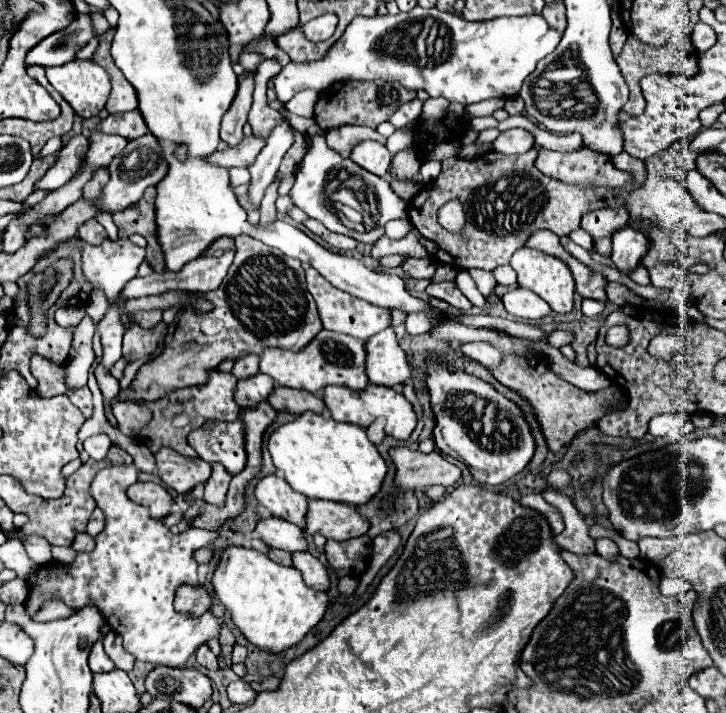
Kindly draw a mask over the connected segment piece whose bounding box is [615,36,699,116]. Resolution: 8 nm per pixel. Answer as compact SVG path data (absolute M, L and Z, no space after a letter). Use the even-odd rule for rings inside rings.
M629 36L627 42L625 42L625 46L623 46L623 50L621 50L621 54L615 58L615 62L617 62L617 66L621 68L621 74L625 76L625 82L627 82L627 86L629 86L629 90L631 90L629 102L623 106L623 112L627 112L627 114L631 114L631 116L637 116L637 114L641 114L641 112L645 110L645 98L643 98L643 94L641 94L641 88L639 88L639 80L641 80L645 74L655 74L655 72L659 72L659 74L683 74L683 76L693 76L693 74L699 72L697 54L695 54L695 48L693 48L693 44L691 44L691 38L687 38L687 42L679 38L677 44L669 42L669 44L661 46L661 48L653 48L653 46L641 44L637 38Z

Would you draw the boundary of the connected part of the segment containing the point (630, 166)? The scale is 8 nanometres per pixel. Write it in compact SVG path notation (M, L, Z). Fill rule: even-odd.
M627 152L617 154L617 156L613 158L613 162L617 162L617 170L625 170L625 172L633 174L633 186L645 180L645 174L647 174L647 172L645 172L643 162L637 160L637 158L633 158L633 156L629 156Z

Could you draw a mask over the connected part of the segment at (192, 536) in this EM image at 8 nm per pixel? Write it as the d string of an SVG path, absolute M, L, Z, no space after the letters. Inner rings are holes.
M109 466L103 468L95 474L91 482L91 496L95 504L103 510L105 514L105 530L95 538L97 546L93 552L81 552L77 554L75 562L71 566L63 564L53 564L49 568L39 568L35 576L29 580L29 606L27 610L33 614L43 600L51 596L59 596L69 608L83 608L85 604L95 604L99 606L101 614L105 616L107 624L111 626L113 632L123 636L125 648L137 658L153 664L165 664L165 666L183 666L195 650L209 642L211 638L219 636L221 622L219 618L213 616L213 612L203 614L201 618L191 618L189 614L177 614L173 608L173 598L175 590L181 584L193 584L197 586L197 562L193 558L193 552L201 546L209 546L219 538L219 532L213 530L199 530L199 528L189 528L179 534L171 534L167 526L155 518L149 516L149 510L133 504L127 498L127 488L137 482L139 470L131 466Z

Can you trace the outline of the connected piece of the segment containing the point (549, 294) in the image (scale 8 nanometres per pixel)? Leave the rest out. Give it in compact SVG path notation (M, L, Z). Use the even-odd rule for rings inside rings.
M521 248L513 254L511 258L511 268L517 272L517 284L521 288L529 288L535 294L539 294L547 304L551 306L553 312L567 314L573 310L573 294L575 294L575 280L571 276L571 270L557 258L547 256L545 252L531 250L531 248Z

